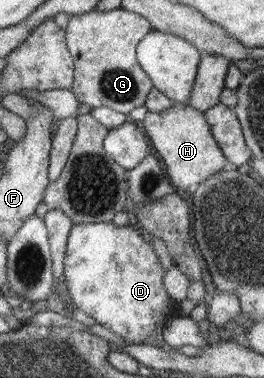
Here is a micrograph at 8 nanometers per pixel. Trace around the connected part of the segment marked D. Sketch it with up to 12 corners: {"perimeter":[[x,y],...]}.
{"perimeter":[[73,224],[71,302],[131,344],[181,316],[137,229]]}

